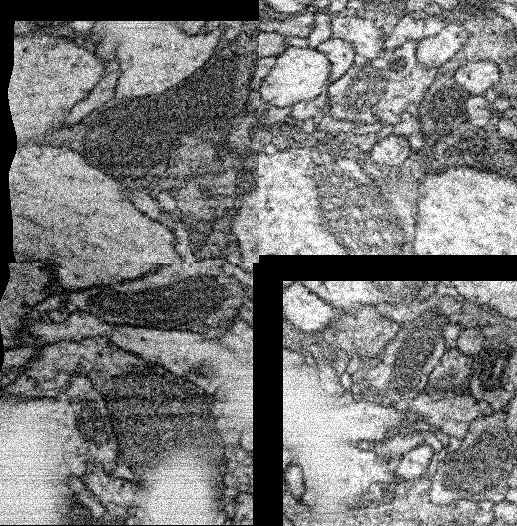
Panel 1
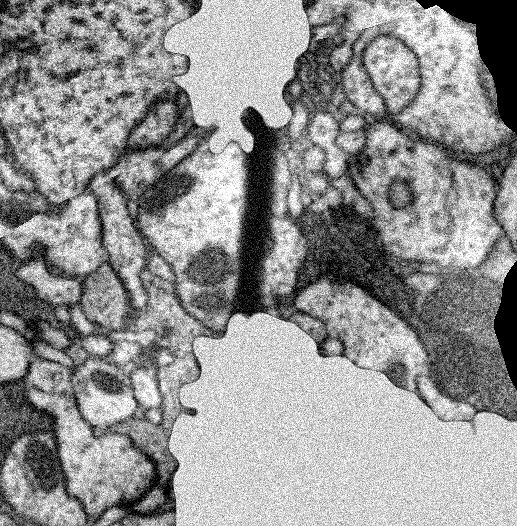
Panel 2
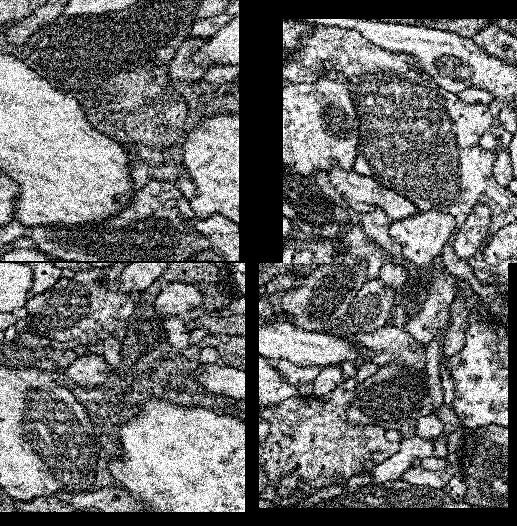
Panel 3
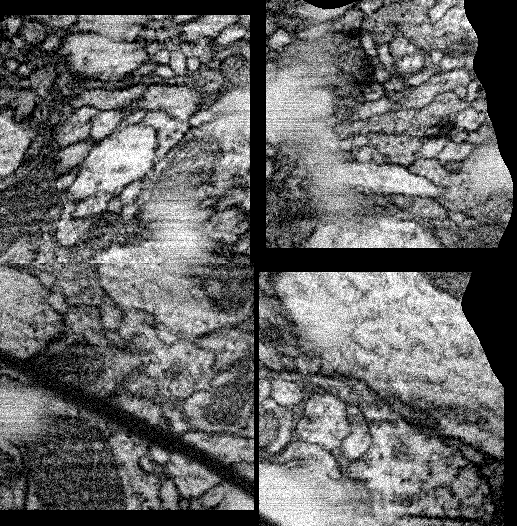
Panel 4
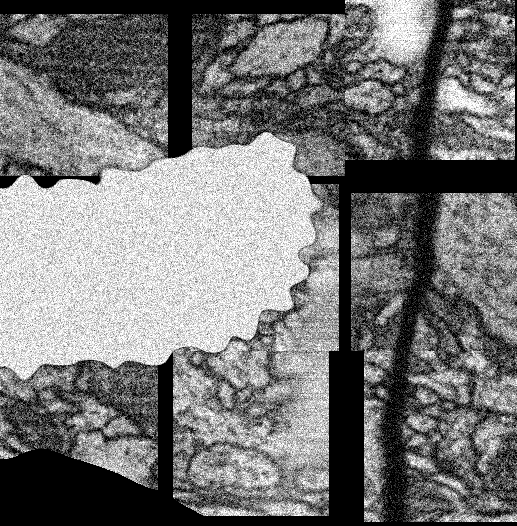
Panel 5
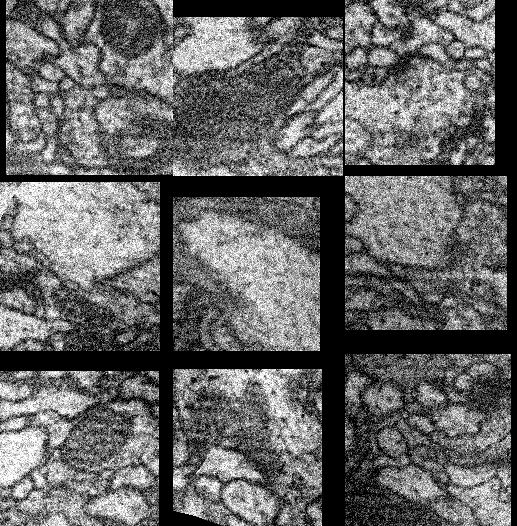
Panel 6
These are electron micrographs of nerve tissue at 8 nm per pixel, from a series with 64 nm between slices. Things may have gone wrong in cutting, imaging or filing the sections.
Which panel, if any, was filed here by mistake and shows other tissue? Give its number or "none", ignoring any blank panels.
2

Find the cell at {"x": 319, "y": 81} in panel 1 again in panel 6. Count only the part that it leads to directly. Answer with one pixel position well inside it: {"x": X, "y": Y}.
{"x": 8, "y": 458}

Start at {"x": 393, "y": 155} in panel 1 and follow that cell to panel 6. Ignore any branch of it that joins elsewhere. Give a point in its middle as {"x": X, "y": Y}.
{"x": 126, "y": 508}

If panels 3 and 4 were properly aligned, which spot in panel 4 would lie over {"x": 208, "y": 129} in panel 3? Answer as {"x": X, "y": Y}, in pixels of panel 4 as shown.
{"x": 98, "y": 253}

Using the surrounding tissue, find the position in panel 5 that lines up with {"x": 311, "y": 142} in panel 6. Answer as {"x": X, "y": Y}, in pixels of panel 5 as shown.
{"x": 223, "y": 92}

